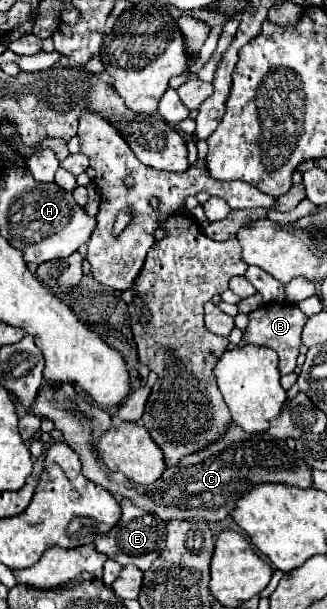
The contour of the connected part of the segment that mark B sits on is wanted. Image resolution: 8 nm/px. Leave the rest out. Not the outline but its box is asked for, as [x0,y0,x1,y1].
[245,304,307,374]

